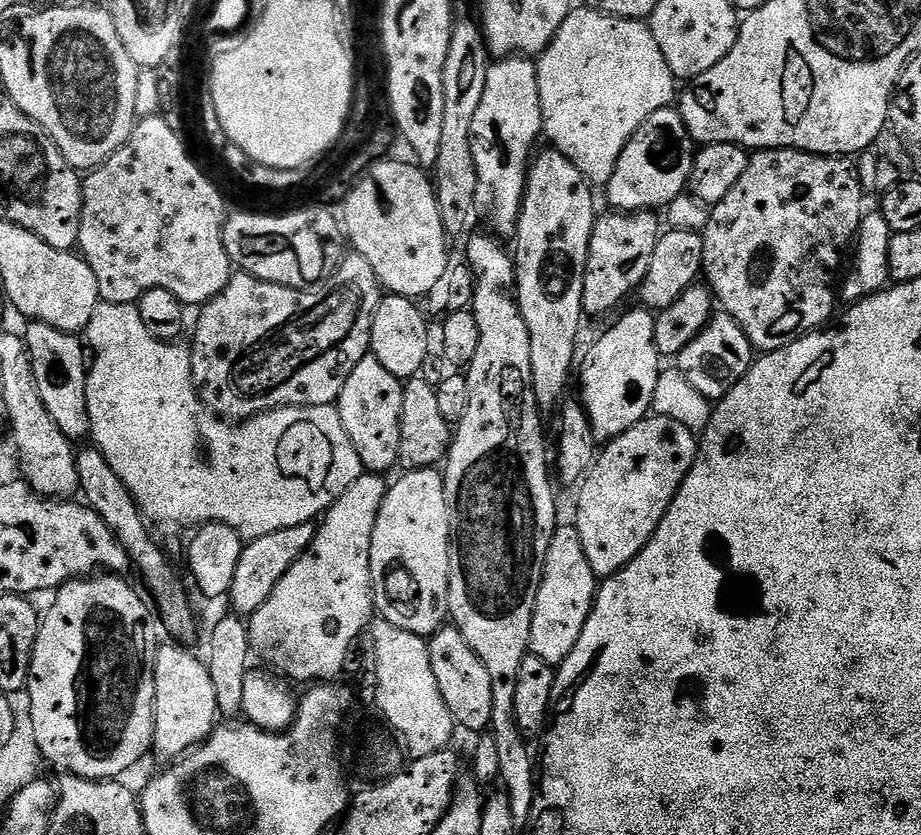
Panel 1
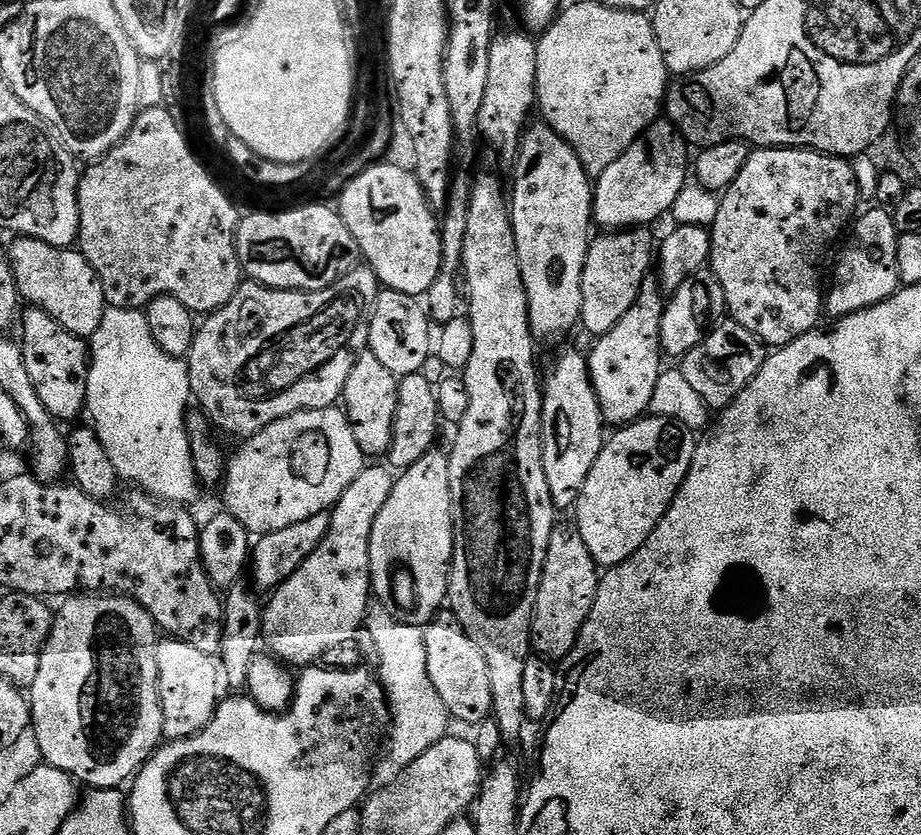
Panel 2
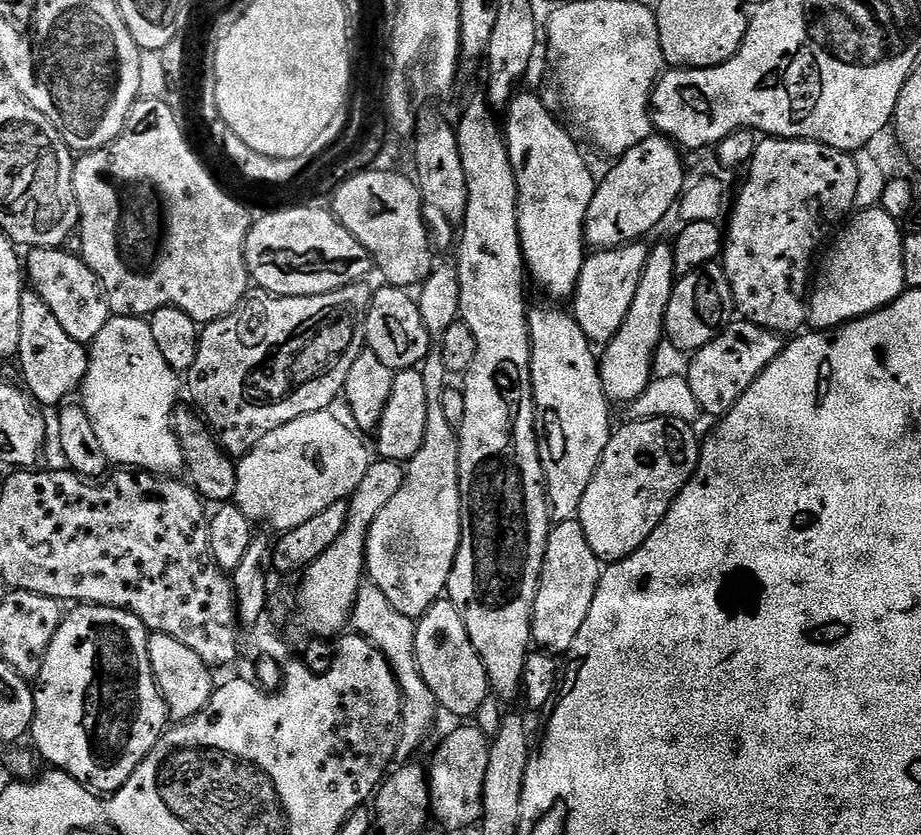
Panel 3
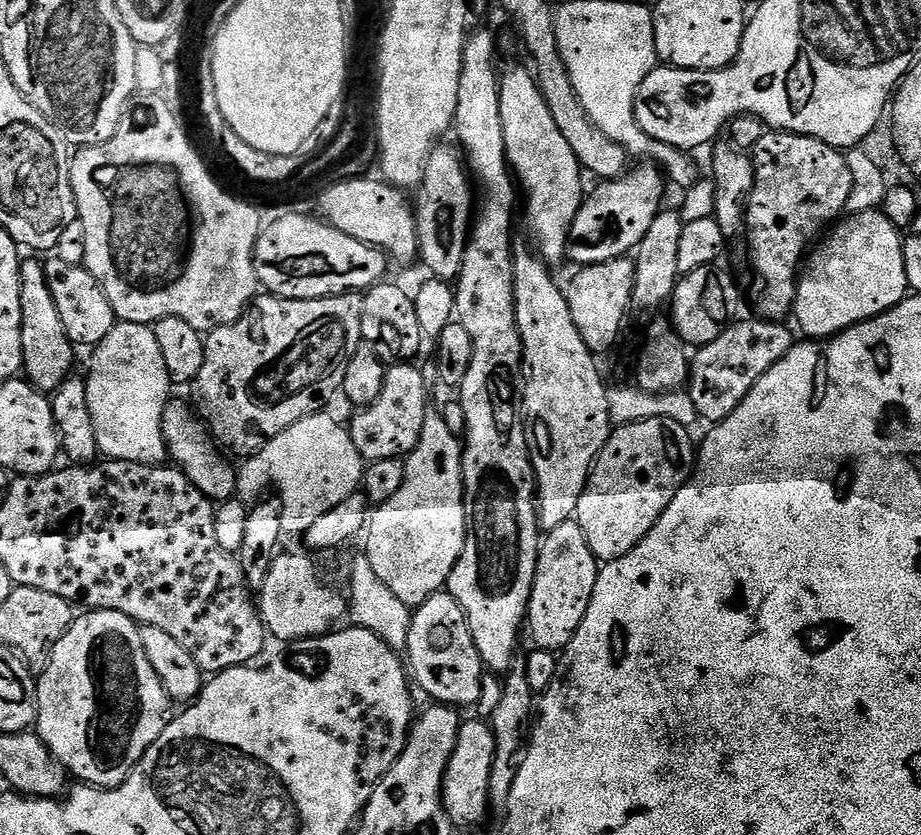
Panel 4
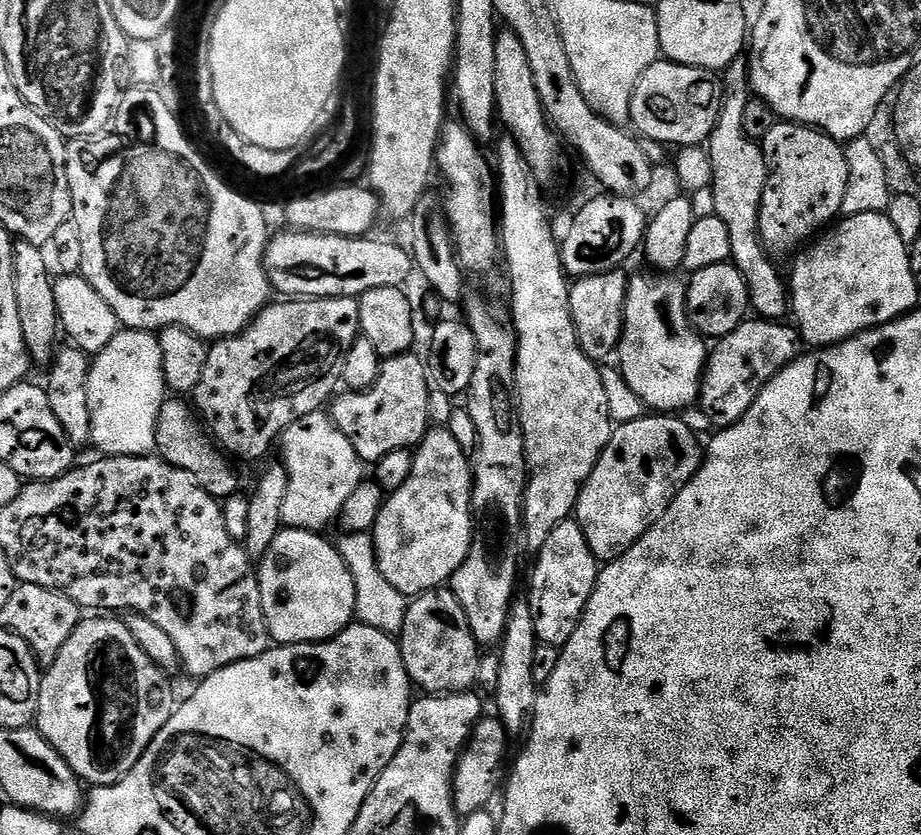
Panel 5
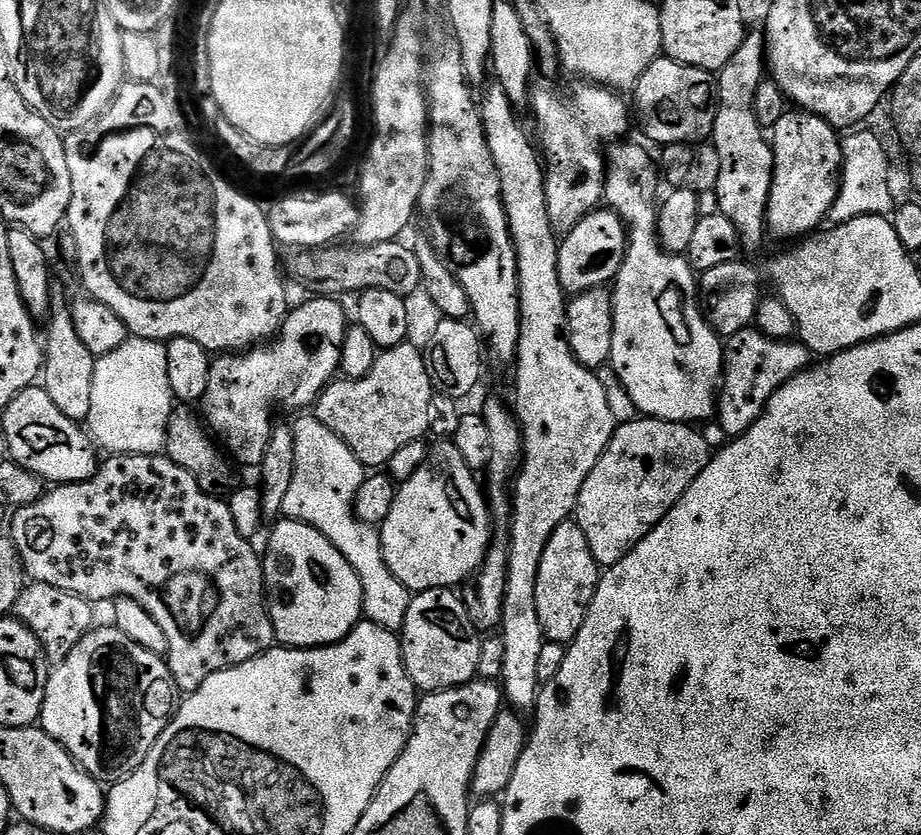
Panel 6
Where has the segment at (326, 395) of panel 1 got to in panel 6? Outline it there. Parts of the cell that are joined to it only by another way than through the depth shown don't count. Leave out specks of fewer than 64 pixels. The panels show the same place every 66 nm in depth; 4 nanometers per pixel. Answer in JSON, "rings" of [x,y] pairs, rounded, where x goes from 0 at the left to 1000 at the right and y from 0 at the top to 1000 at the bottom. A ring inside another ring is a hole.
{"rings":[[[347,357],[352,359],[334,359],[331,364],[326,364],[314,372],[313,380],[308,382],[308,389],[305,390],[304,396],[300,399],[299,404],[281,414],[275,414],[266,420],[257,422],[255,424],[239,424],[233,428],[228,438],[228,454],[224,461],[224,472],[219,480],[219,503],[228,514],[229,521],[245,538],[246,545],[251,547],[257,557],[274,556],[280,558],[284,553],[284,549],[289,544],[289,534],[295,523],[295,515],[298,511],[298,502],[295,497],[299,496],[300,489],[330,489],[326,491],[334,491],[343,483],[343,478],[352,469],[352,463],[359,460],[366,447],[369,446],[369,430],[371,429],[371,414],[374,406],[380,392],[378,378],[374,375],[374,369],[368,364],[368,358],[365,357]]]}

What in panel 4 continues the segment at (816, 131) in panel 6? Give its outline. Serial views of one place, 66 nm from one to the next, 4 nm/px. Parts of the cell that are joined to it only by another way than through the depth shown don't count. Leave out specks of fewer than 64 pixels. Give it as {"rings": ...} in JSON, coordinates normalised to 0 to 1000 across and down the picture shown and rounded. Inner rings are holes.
{"rings":[[[831,157],[830,163],[823,165],[821,171],[819,195],[821,218],[810,256],[810,293],[812,292],[812,302],[817,305],[817,321],[825,334],[821,369],[828,382],[847,386],[852,382],[851,377],[856,372],[864,369],[866,332],[874,315],[875,303],[900,269],[917,257],[925,226],[925,210],[920,186],[913,178],[902,177],[897,170],[882,163],[868,163],[861,158]]]}

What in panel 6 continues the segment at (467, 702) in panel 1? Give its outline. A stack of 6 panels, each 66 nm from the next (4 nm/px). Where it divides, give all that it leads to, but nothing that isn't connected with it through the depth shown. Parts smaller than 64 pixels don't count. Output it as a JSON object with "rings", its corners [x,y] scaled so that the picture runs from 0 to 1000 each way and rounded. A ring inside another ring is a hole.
{"rings":[[[468,704],[451,710],[441,731],[439,751],[432,760],[439,800],[457,830],[479,829],[518,813],[523,762],[515,750],[503,717],[492,705]]]}

